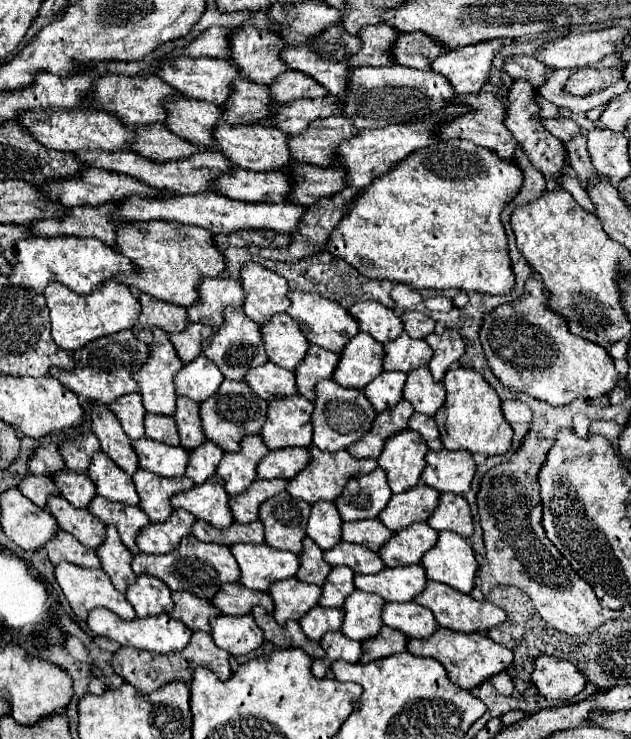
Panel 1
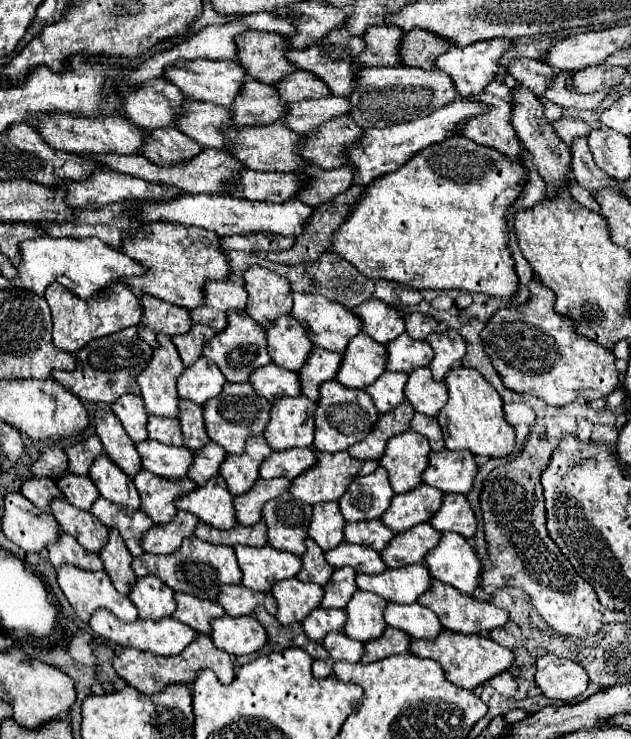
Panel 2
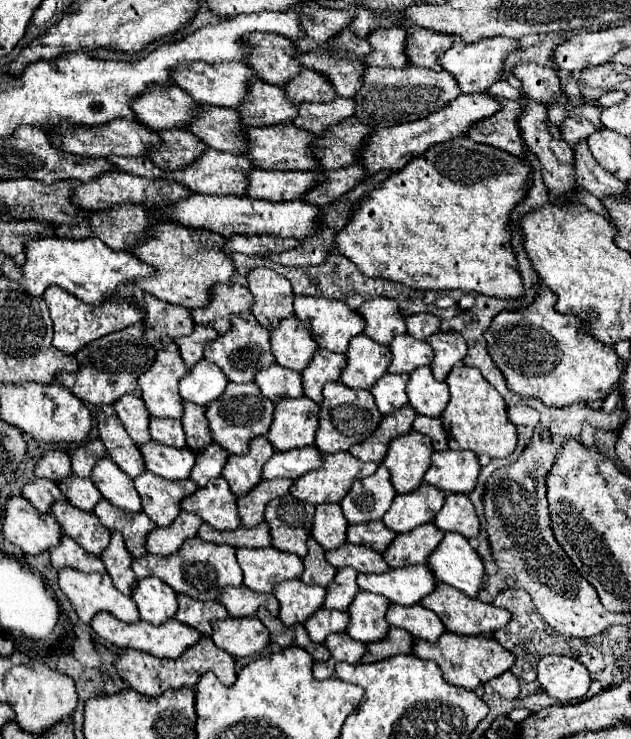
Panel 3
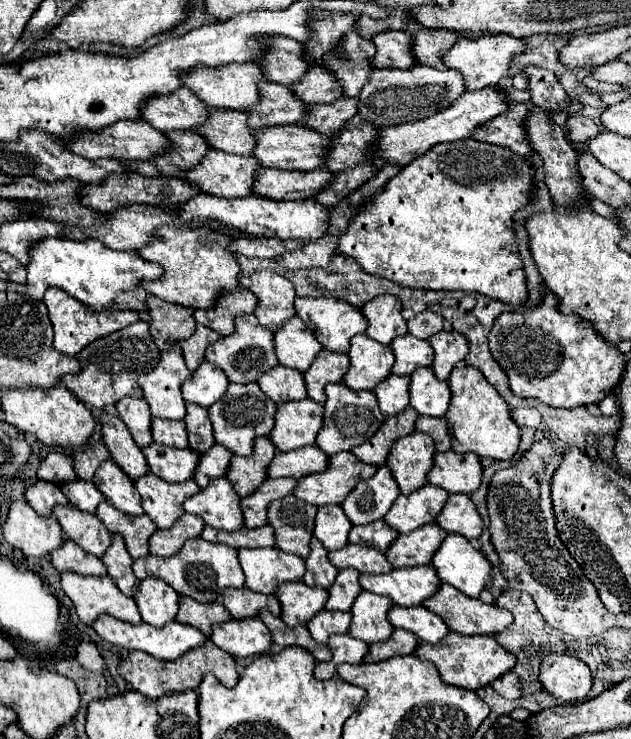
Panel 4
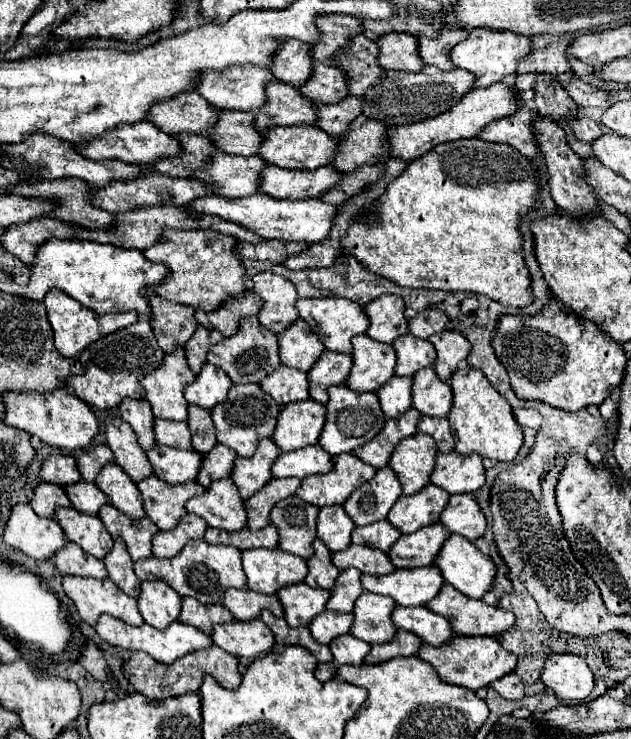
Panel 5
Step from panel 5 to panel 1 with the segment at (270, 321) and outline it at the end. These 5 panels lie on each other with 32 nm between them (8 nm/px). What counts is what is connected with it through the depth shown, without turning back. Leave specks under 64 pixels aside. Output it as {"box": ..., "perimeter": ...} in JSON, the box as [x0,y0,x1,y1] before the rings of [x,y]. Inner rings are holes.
{"box":[242,262,288,324],"perimeter":[[[250,262],[242,268],[242,286],[246,290],[244,312],[256,324],[266,324],[274,314],[288,310],[288,282],[276,272]]]}

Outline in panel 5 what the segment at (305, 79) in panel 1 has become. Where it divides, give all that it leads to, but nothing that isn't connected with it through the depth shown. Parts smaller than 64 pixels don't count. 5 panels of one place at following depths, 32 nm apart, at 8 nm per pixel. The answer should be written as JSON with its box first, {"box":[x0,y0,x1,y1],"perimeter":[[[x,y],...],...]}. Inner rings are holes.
{"box":[300,62,348,104],"perimeter":[[[316,62],[310,80],[300,86],[300,92],[318,104],[338,104],[348,96],[348,82],[340,68]]]}

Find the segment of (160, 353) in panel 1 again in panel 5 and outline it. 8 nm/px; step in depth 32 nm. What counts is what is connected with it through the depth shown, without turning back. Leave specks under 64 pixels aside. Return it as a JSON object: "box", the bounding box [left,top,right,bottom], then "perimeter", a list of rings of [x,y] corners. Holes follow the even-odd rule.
{"box":[140,348,196,422],"perimeter":[[[176,348],[174,354],[168,354],[162,366],[140,380],[146,390],[146,400],[152,404],[156,418],[186,422],[188,420],[188,402],[184,400],[184,388],[196,380],[194,372],[188,368],[184,348]]]}

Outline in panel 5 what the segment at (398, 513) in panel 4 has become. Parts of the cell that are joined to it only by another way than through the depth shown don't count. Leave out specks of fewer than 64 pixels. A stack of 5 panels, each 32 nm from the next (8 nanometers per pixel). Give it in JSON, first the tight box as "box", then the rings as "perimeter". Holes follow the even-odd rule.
{"box":[388,484,448,534],"perimeter":[[[428,484],[414,496],[400,496],[400,500],[388,512],[388,520],[404,534],[412,534],[420,528],[440,522],[440,512],[444,512],[448,500],[448,492]]]}

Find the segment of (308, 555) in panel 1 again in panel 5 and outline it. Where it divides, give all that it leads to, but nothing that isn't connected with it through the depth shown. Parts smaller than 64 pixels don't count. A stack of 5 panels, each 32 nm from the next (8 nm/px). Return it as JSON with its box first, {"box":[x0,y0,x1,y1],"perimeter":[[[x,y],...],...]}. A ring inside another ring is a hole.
{"box":[304,538,340,590],"perimeter":[[[316,538],[314,556],[308,560],[308,576],[304,580],[308,586],[316,586],[316,588],[324,588],[324,590],[334,588],[340,570],[332,564],[330,556],[332,556],[332,552],[328,550],[328,546],[320,538]]]}

